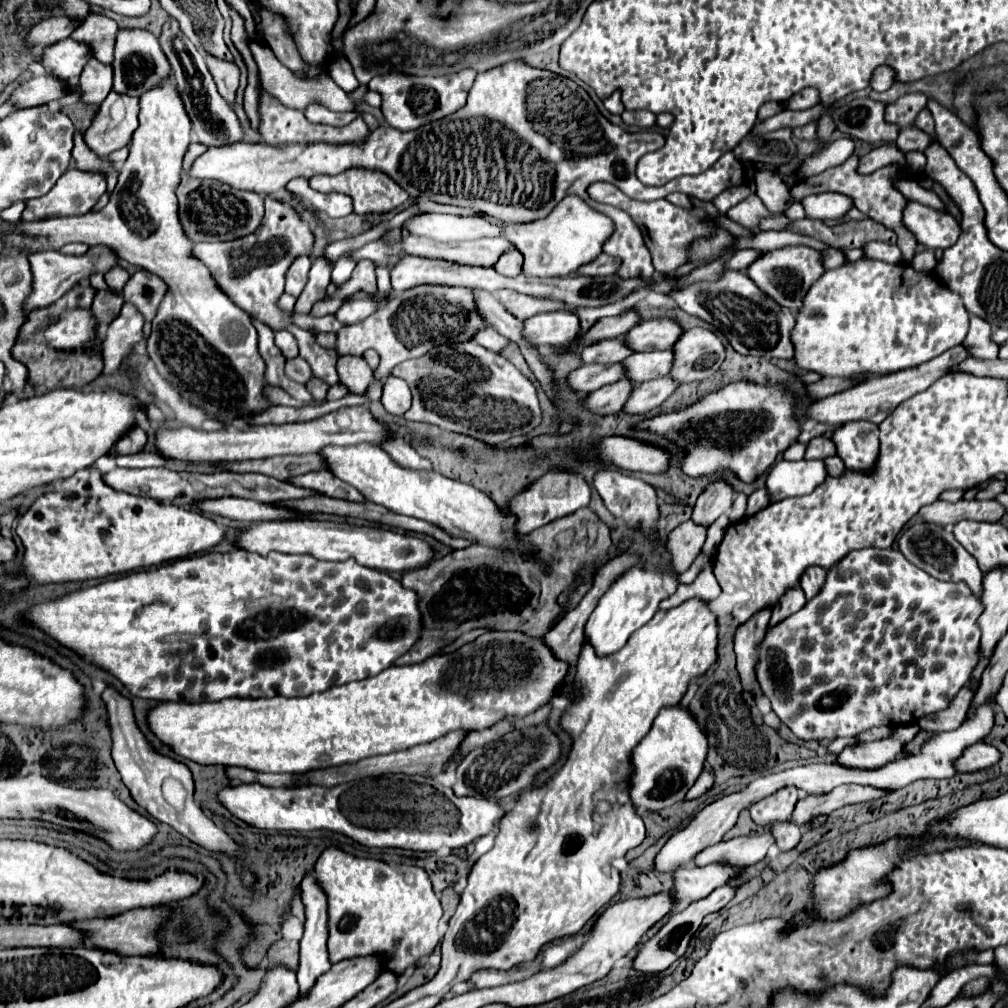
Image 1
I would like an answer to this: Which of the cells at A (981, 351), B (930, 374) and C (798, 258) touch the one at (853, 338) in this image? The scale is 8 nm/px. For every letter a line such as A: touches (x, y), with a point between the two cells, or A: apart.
A: touches (967, 330)
B: touches (913, 366)
C: touches (807, 292)

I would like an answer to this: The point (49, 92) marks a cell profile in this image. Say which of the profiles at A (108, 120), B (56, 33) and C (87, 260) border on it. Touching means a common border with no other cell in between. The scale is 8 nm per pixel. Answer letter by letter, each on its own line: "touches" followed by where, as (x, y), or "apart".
A: apart
B: apart
C: apart

